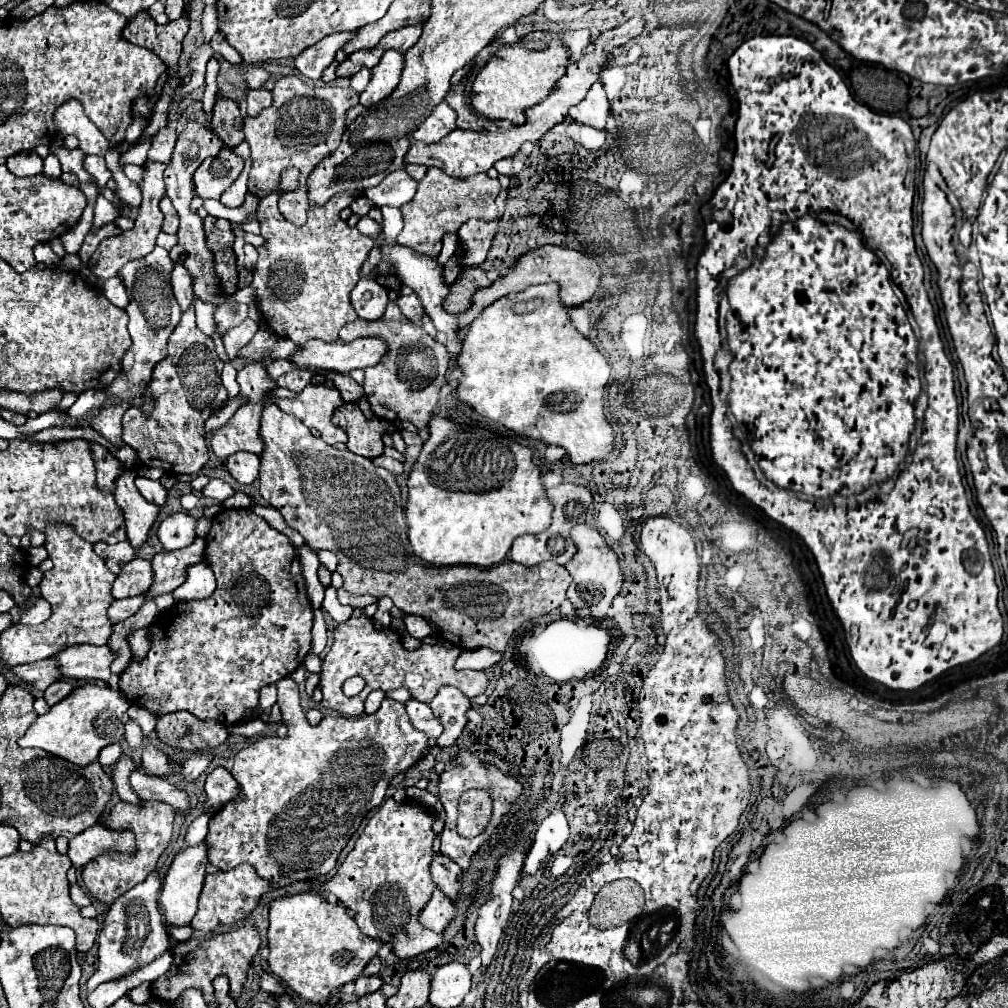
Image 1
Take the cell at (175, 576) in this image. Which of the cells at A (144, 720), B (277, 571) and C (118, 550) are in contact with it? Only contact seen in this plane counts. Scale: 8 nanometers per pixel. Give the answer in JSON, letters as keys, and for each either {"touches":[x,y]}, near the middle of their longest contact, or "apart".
{"A":"apart","B":{"touches":[205,549]},"C":"apart"}

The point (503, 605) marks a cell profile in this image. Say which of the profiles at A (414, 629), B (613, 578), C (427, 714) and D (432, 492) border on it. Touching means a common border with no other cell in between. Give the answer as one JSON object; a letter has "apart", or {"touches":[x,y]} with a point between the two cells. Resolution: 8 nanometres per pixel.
{"A":{"touches":[416,614]},"B":{"touches":[571,580]},"C":"apart","D":{"touches":[456,565]}}

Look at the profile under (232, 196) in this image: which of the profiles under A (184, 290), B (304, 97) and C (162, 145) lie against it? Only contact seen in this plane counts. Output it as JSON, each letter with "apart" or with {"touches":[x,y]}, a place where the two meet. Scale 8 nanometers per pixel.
{"A":"apart","B":{"touches":[248,173]},"C":"apart"}

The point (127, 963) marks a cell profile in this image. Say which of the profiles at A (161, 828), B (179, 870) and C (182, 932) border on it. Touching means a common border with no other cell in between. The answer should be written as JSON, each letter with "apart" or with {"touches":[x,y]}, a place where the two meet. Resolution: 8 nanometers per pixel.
{"A":{"touches":[132,887]},"B":{"touches":[158,900]},"C":{"touches":[166,929]}}

